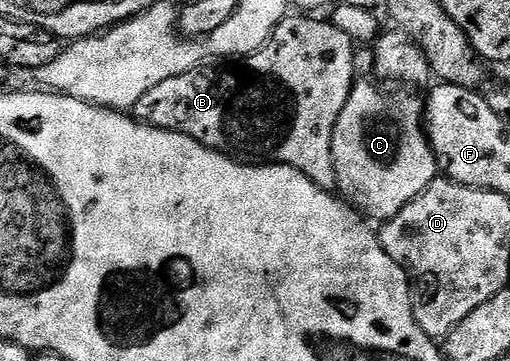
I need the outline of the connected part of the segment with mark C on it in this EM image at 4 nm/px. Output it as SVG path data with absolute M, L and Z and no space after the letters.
M361 79L354 84L347 99L347 107L343 107L343 115L339 115L339 123L335 125L331 151L340 196L370 222L384 223L399 215L399 211L403 211L403 207L407 207L411 199L415 199L424 189L428 189L439 166L433 148L429 145L423 120L424 100L413 94L416 92L405 89L398 90L399 93L387 93L377 87L376 80L373 81Z

